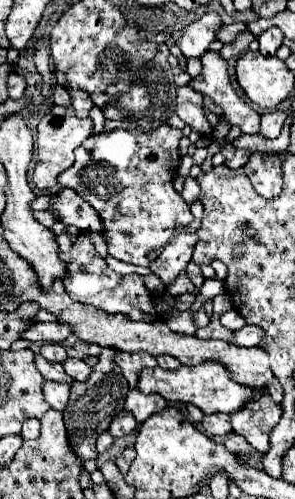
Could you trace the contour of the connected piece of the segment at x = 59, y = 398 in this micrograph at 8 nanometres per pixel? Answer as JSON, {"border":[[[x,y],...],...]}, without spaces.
{"border":[[[45,380],[43,382],[43,394],[45,394],[45,400],[49,402],[51,408],[63,410],[67,406],[67,400],[69,400],[69,384]]]}

